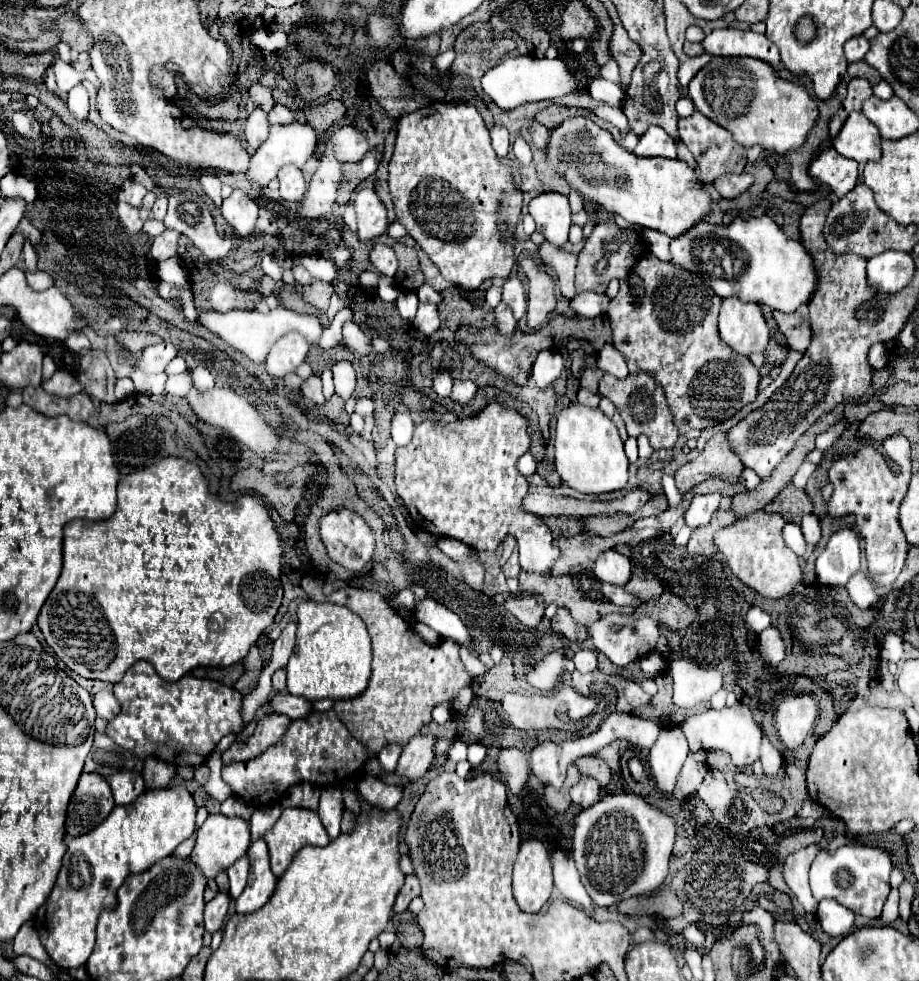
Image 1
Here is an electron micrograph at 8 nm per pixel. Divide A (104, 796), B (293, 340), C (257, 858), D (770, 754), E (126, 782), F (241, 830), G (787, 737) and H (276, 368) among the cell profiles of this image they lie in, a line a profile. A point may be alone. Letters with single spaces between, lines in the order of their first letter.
A
B H
C
D
E
F
G

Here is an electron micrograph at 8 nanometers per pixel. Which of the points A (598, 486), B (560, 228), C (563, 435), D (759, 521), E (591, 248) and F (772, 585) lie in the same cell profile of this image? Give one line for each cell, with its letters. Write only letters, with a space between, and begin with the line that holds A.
A C
B
D F
E

